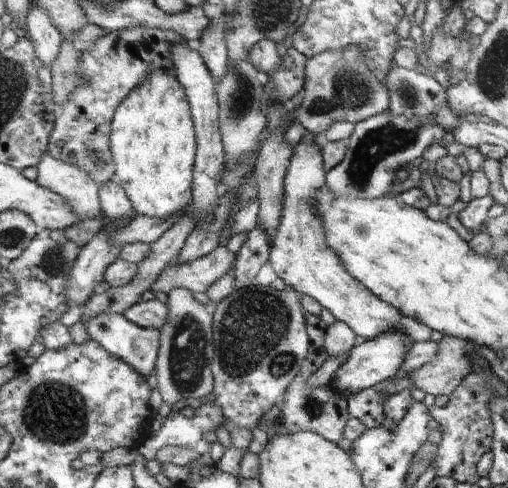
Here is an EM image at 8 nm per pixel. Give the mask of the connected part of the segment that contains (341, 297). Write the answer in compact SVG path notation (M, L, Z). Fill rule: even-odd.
M306 134L303 140L297 140L291 146L293 152L283 176L283 208L275 236L270 240L269 266L288 288L313 298L321 308L331 312L334 320L347 324L360 341L367 341L391 330L401 331L400 312L357 282L325 242L321 220L315 214L315 206L311 206L315 190L324 185L321 146L316 138L315 135Z

